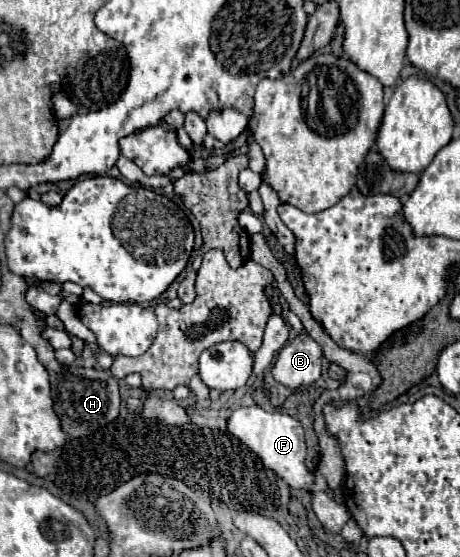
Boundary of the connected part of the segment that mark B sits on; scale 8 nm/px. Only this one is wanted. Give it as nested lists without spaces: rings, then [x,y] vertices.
[[[297,335],[277,355],[273,377],[285,387],[297,389],[315,383],[321,377],[323,351],[309,335]]]

